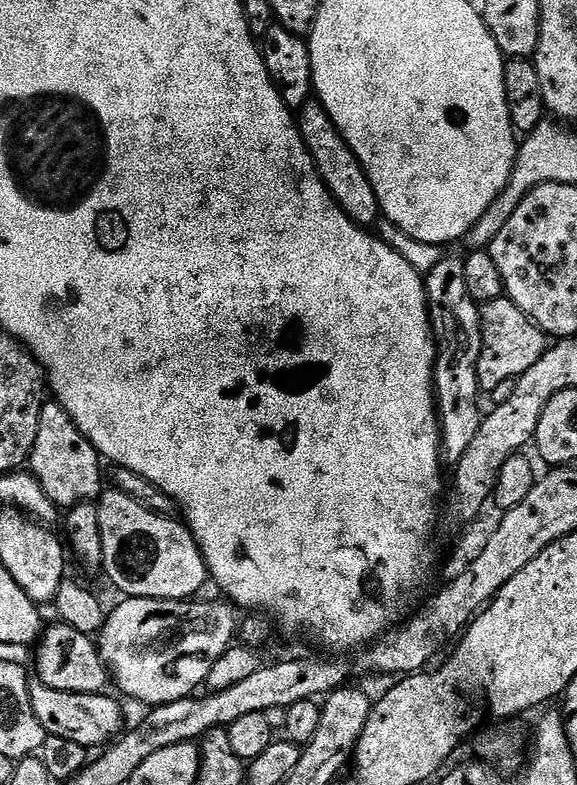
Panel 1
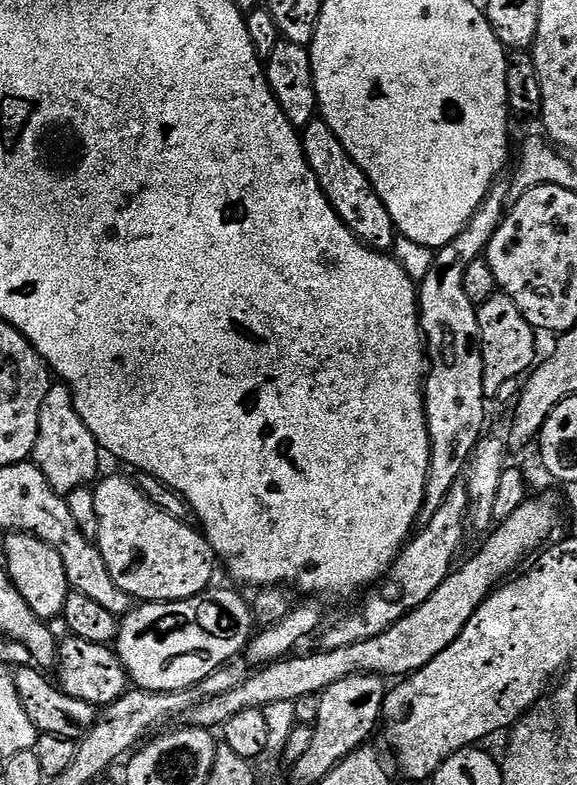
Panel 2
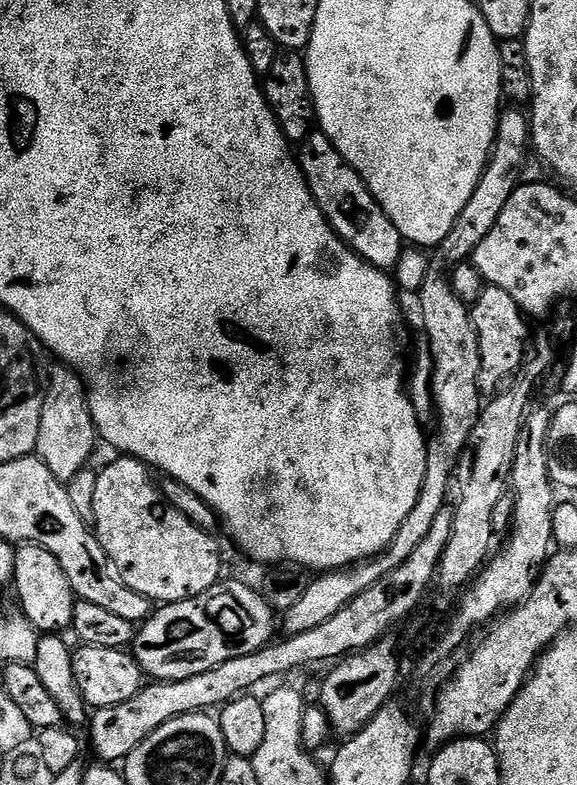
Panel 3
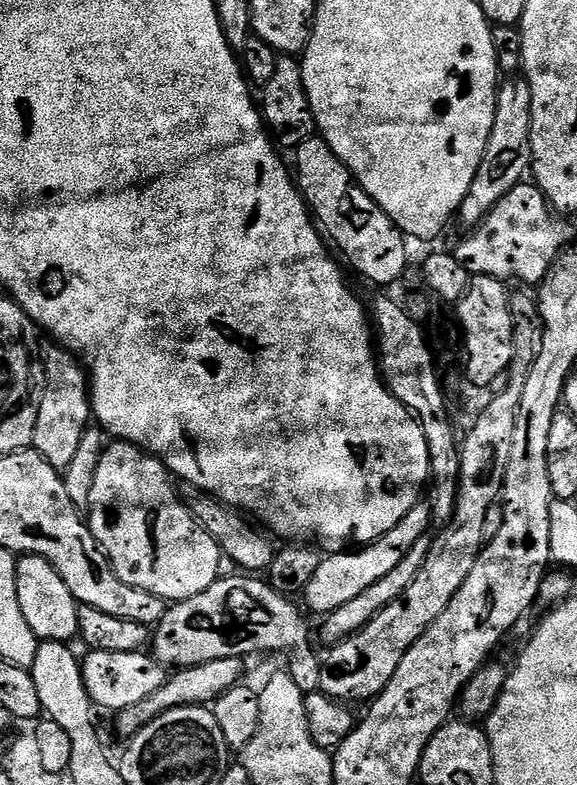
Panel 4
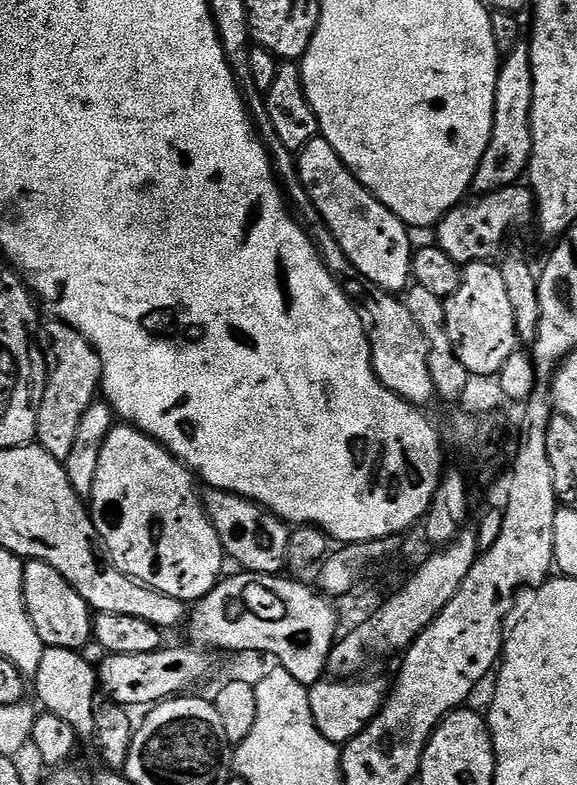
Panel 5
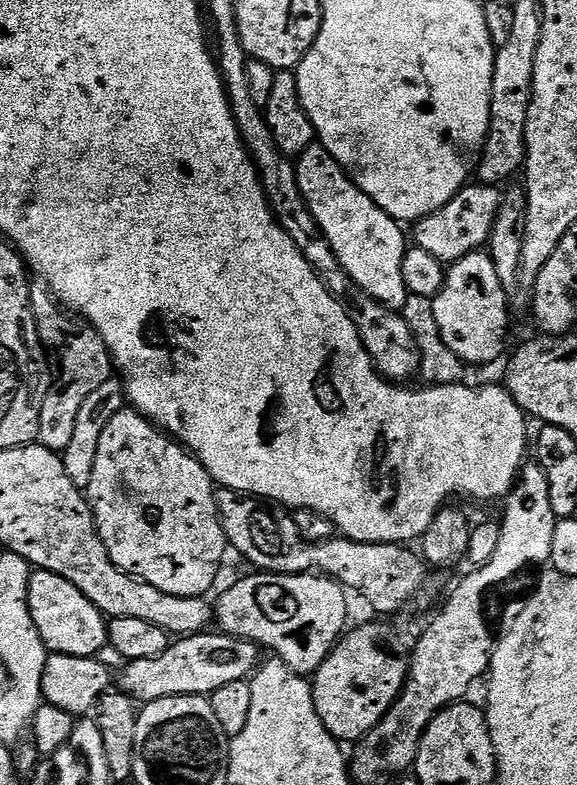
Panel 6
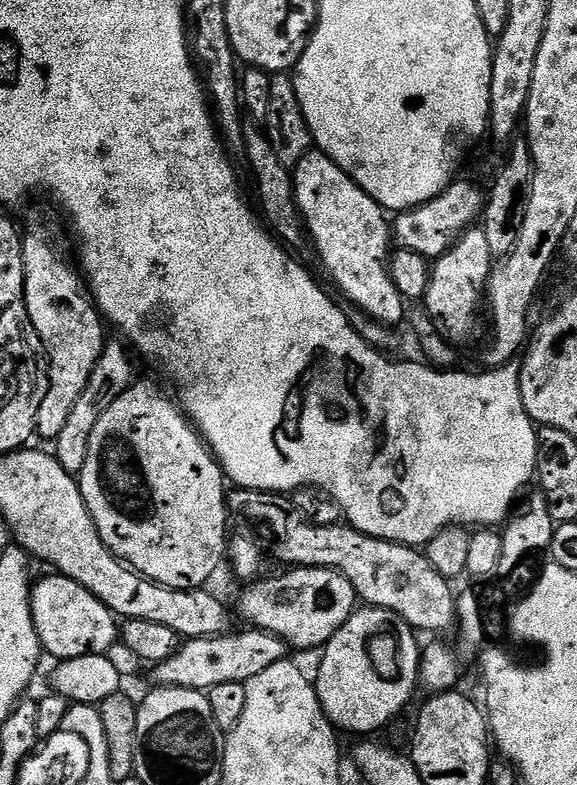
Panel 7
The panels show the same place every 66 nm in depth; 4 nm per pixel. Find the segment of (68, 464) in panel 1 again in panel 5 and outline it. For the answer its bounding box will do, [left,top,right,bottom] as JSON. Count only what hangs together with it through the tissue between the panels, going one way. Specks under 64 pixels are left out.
[35,318,104,462]

